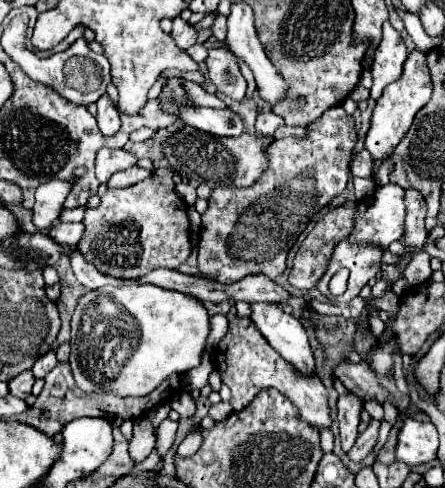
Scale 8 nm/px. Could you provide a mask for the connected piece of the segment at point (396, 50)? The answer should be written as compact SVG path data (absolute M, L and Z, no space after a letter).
M384 22L382 26L382 42L376 50L374 62L372 62L372 78L374 86L370 88L370 98L378 100L382 96L382 90L402 76L402 66L408 58L406 46L400 38L400 34L390 26L390 22Z

